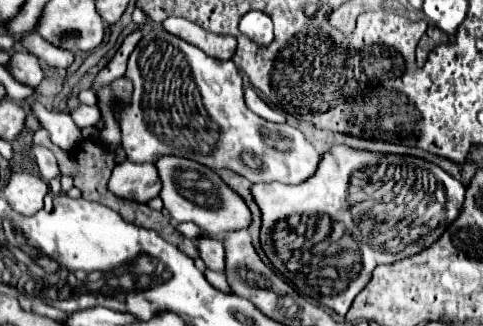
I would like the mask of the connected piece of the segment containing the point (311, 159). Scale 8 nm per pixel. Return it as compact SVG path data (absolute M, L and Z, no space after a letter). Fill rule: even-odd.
M145 31L143 39L137 43L135 51L129 57L125 77L133 83L133 93L127 105L121 107L123 113L119 119L121 127L121 145L127 153L127 159L133 163L153 163L159 155L177 155L193 159L211 169L231 169L251 183L287 183L299 185L307 181L319 167L319 153L303 137L299 129L283 123L267 123L259 119L253 111L247 109L243 101L243 79L237 65L229 61L219 61L205 55L195 45L163 31ZM211 121L217 127L217 137L211 139Z

